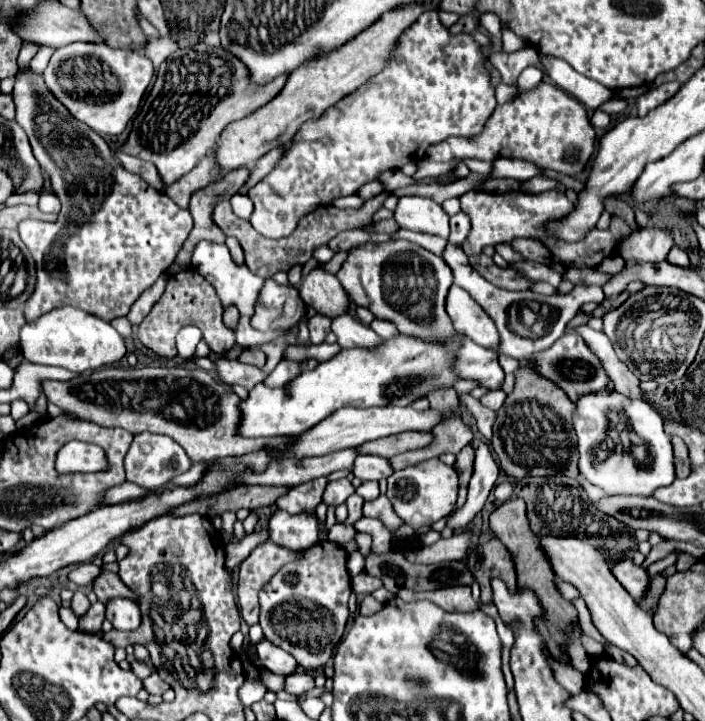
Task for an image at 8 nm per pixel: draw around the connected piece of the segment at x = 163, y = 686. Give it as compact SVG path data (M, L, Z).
M157 673L149 675L147 679L143 679L143 687L145 687L145 691L151 693L151 695L163 695L163 693L169 689L169 685L167 685Z

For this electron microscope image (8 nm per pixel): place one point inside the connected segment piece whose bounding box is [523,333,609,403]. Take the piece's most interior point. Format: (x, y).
(569, 363)

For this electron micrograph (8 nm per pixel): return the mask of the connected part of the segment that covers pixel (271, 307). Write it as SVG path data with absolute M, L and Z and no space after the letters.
M267 279L265 287L259 293L251 325L257 331L283 331L297 325L303 317L305 303L301 301L299 291Z

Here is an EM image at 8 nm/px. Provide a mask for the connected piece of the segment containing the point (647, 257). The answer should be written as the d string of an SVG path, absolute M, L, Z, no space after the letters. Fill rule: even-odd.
M649 225L635 235L629 235L621 245L621 257L625 261L637 261L637 263L659 263L667 259L669 249L673 247L671 231L665 227Z

